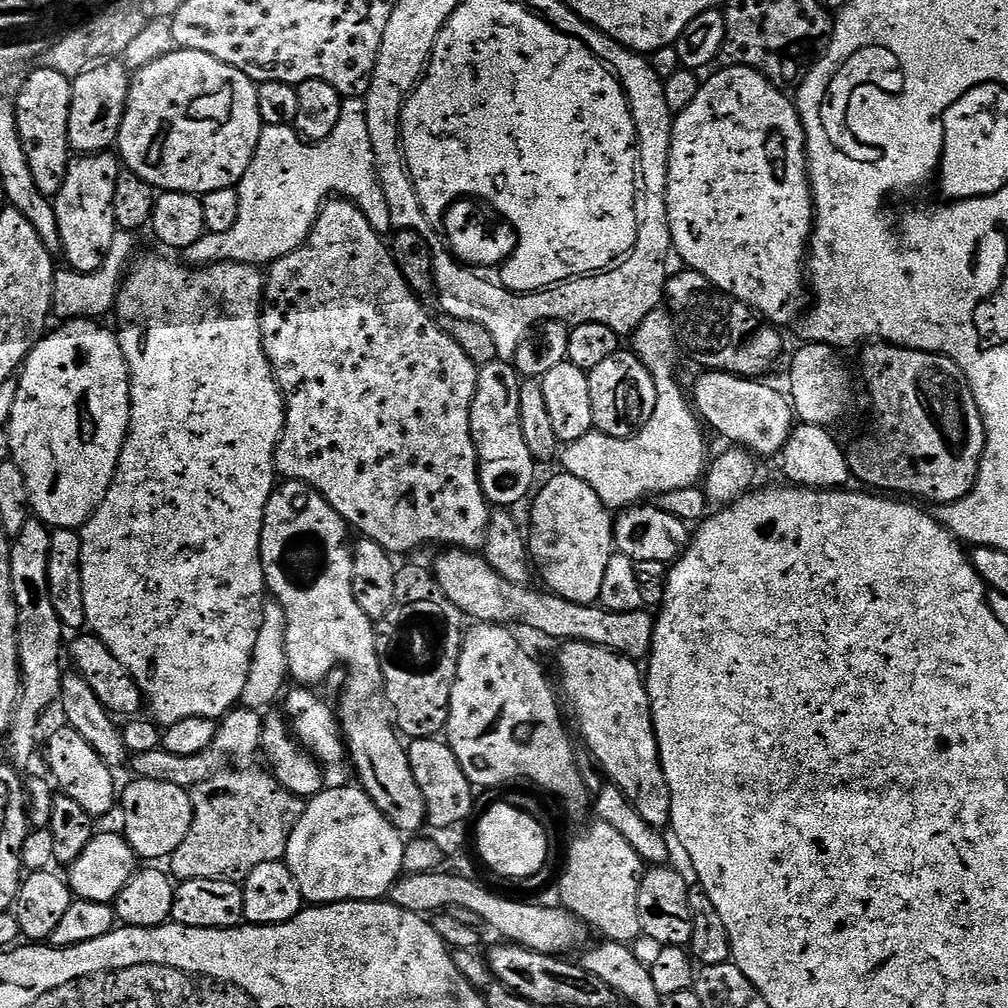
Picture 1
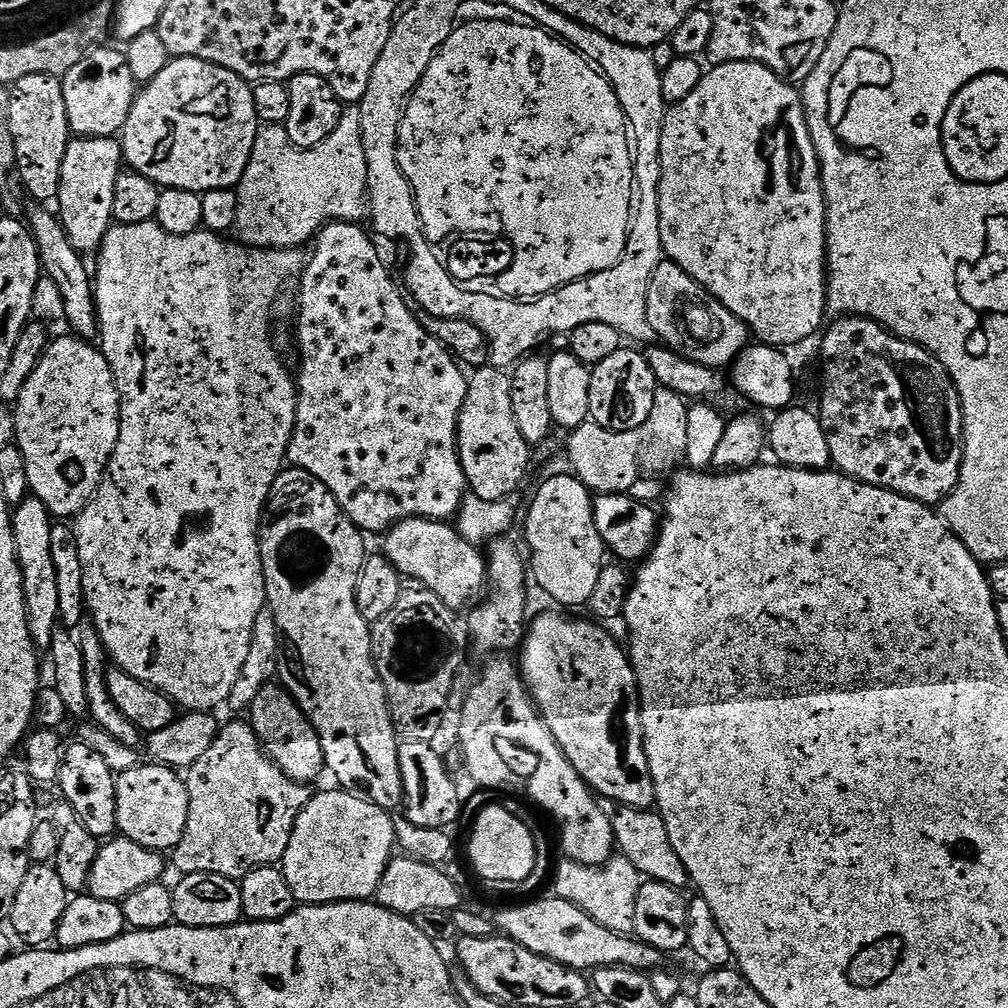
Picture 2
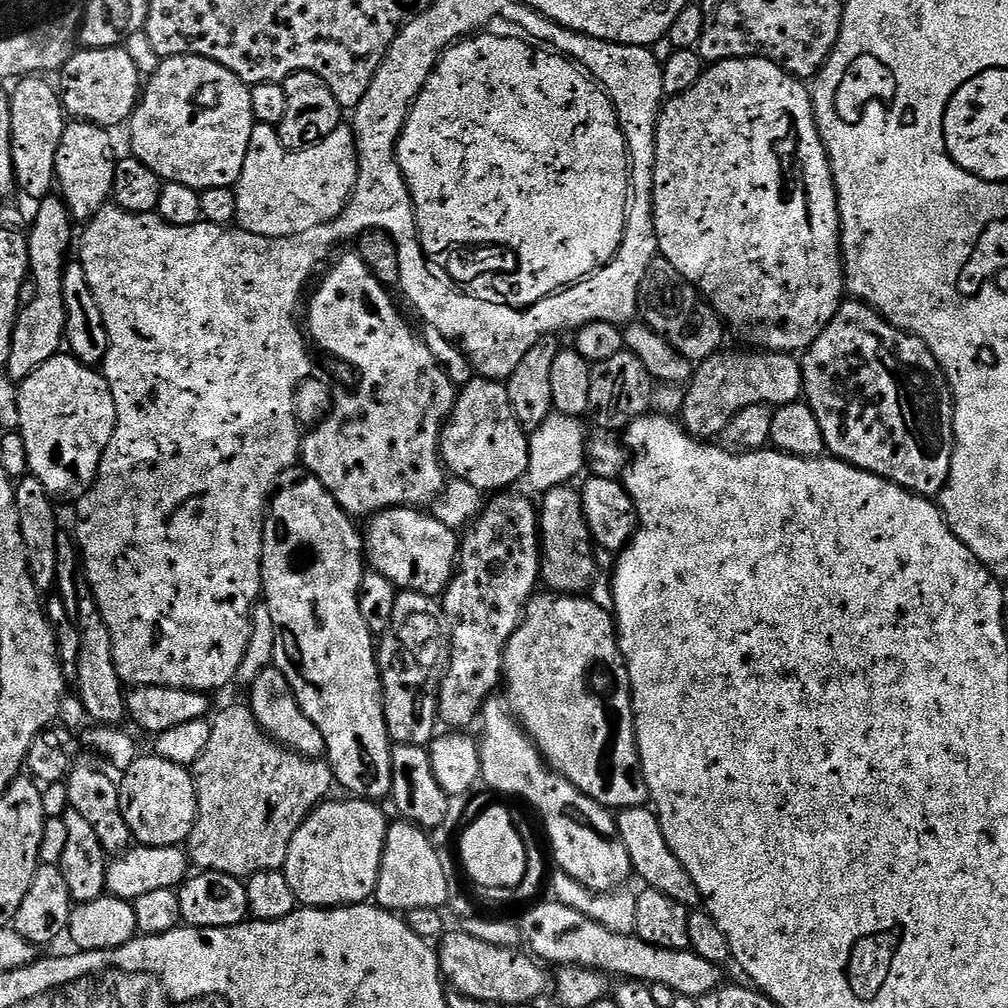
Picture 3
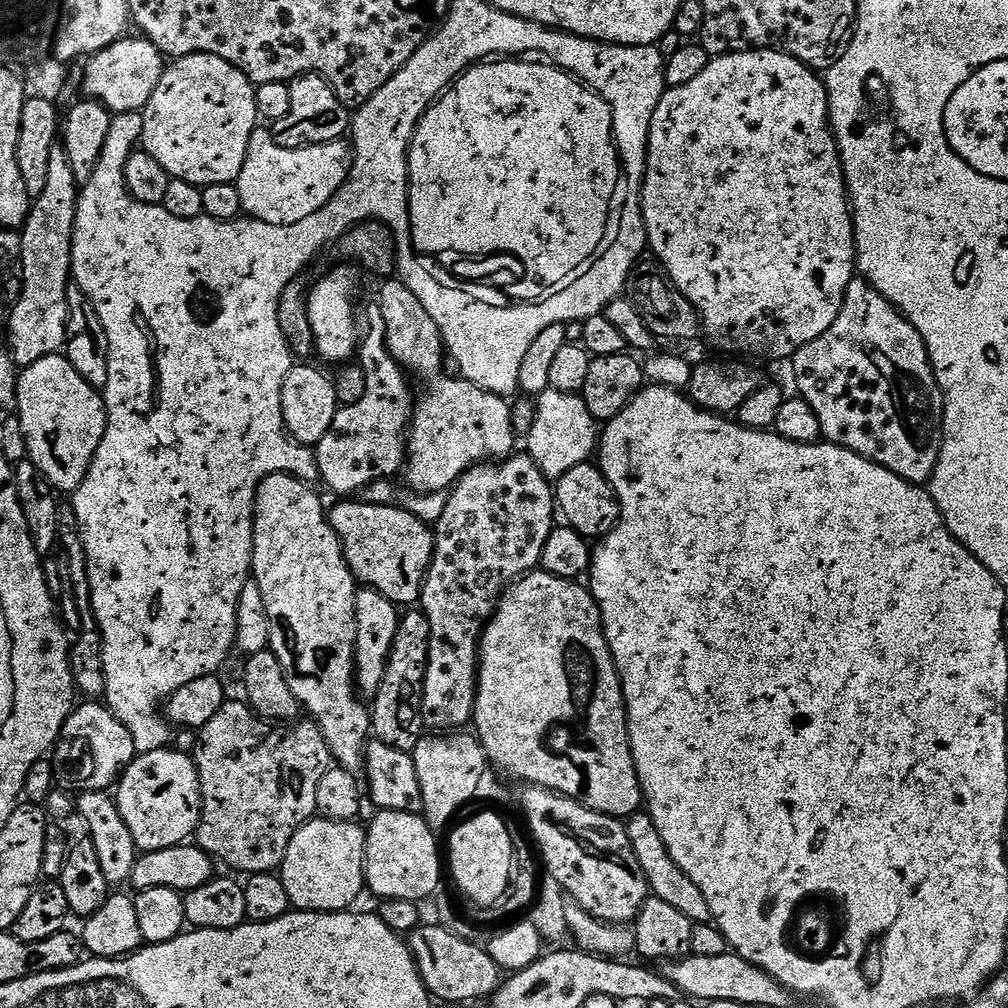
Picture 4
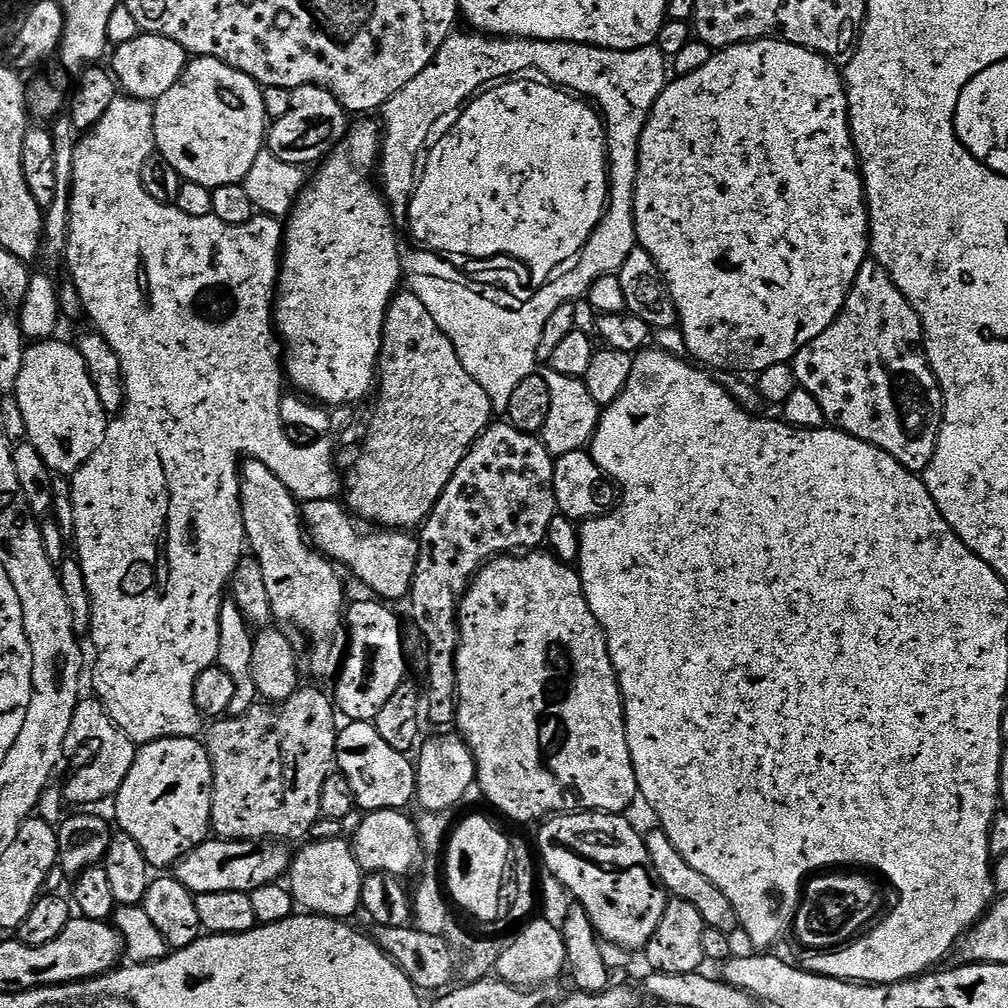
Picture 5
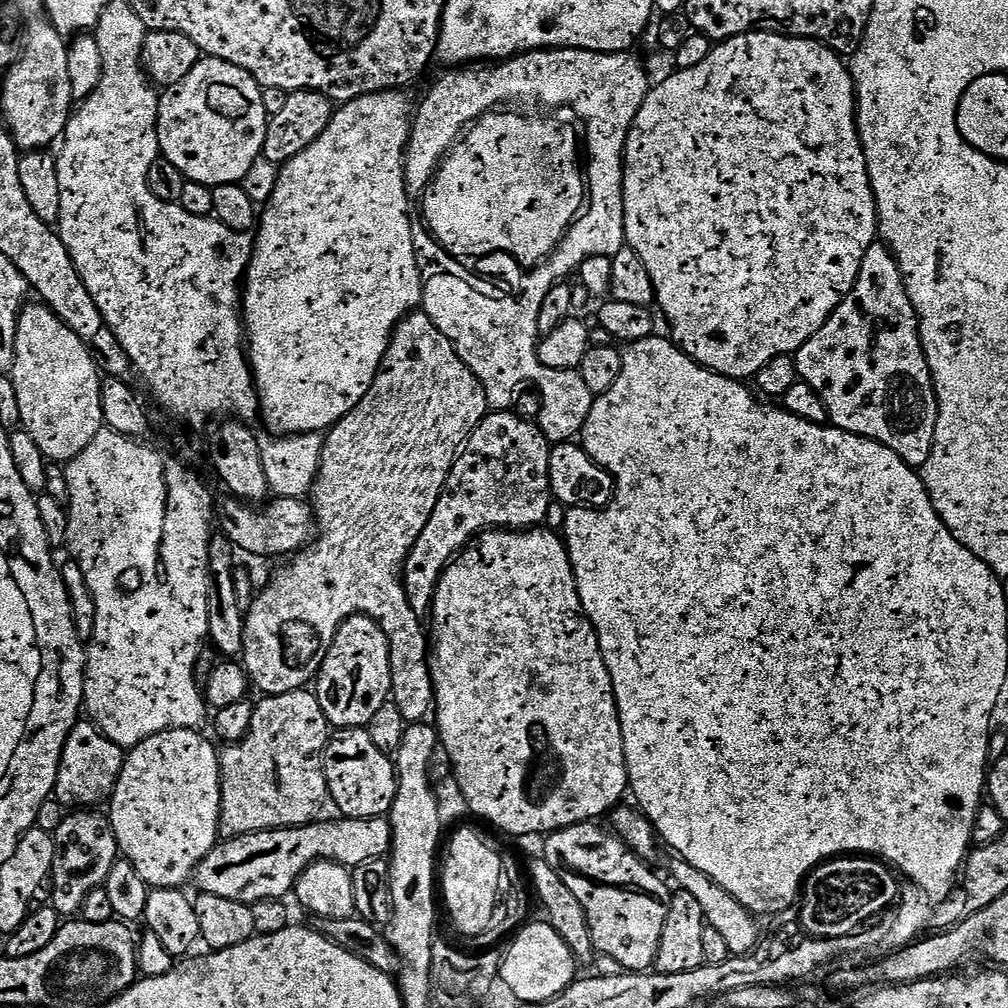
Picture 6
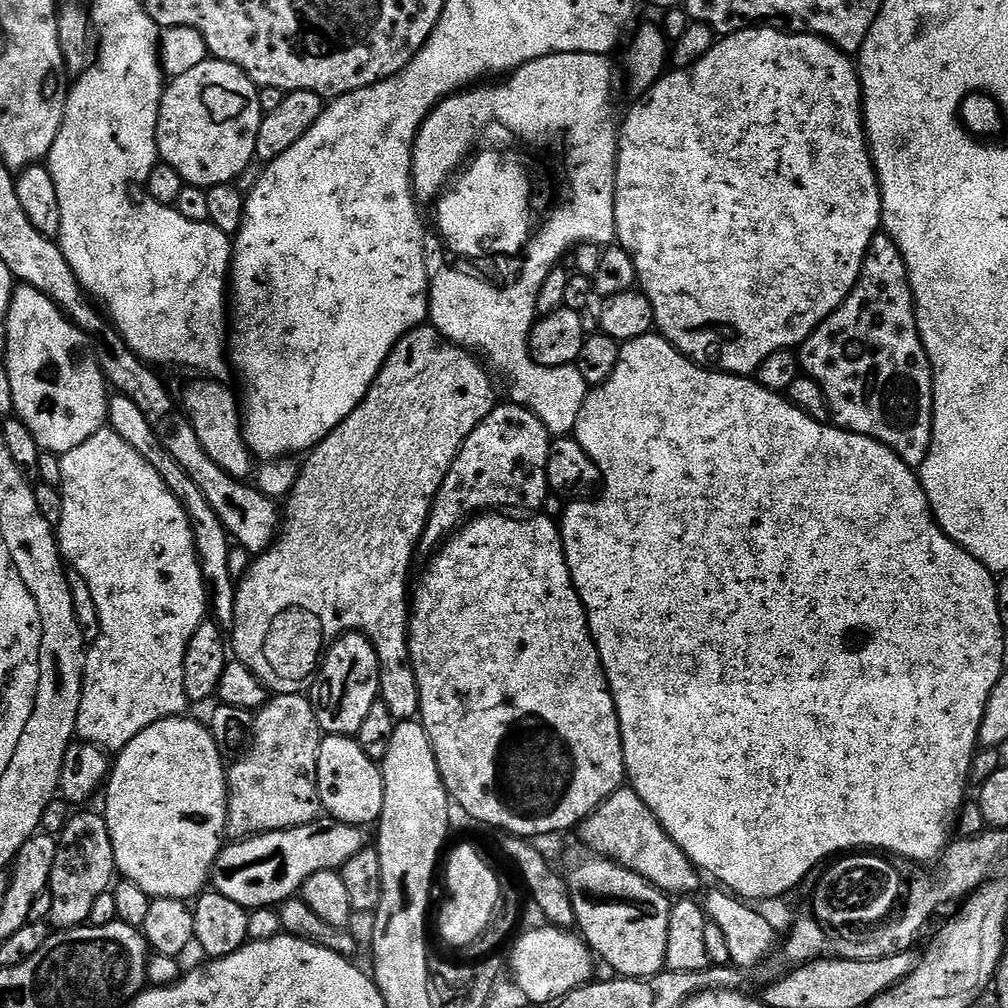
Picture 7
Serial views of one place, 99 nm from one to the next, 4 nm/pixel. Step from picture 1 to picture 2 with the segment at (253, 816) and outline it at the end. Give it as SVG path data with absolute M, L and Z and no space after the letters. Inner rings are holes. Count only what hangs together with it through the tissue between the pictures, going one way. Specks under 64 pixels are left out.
M240 718L232 719L236 720L230 721L228 725L225 723L219 729L210 750L187 769L186 783L192 809L188 812L188 829L171 853L180 874L189 872L222 874L239 882L249 876L255 868L279 865L290 846L296 819L308 805L309 785L299 780L292 780L284 773L264 751L251 723L244 721L243 724Z

